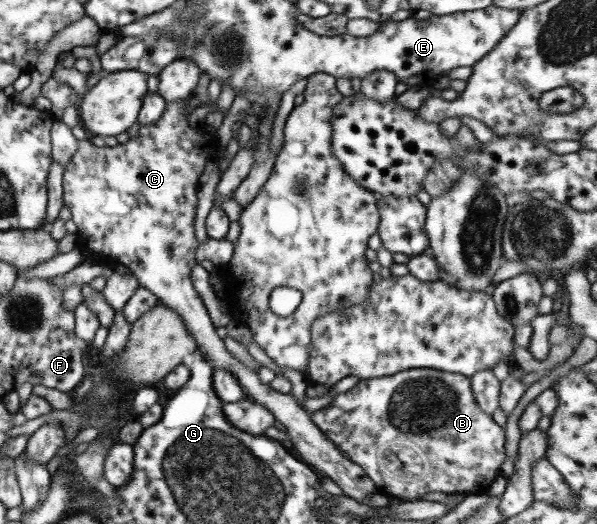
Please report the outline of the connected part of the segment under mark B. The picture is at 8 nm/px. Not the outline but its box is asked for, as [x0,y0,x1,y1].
[311,368,505,500]

